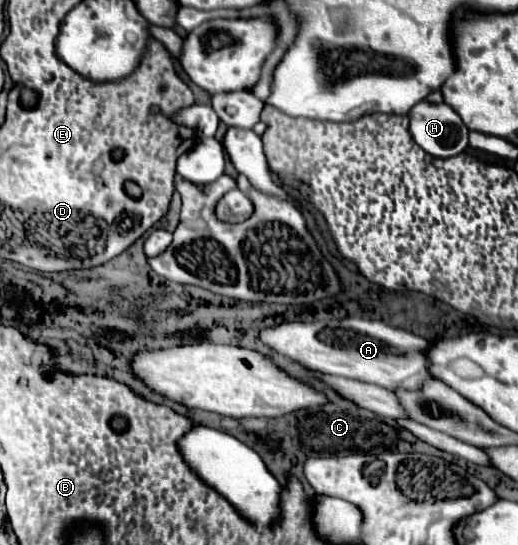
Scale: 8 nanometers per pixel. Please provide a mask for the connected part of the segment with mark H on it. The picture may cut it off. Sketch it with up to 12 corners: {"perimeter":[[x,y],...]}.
{"perimeter":[[445,103],[407,115],[411,137],[433,157],[455,157],[469,129]]}

